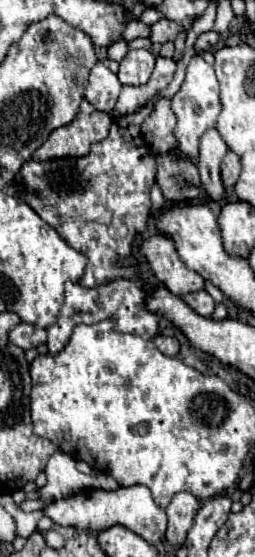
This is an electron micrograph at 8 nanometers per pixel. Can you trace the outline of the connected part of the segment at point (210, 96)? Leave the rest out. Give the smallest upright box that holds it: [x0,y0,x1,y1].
[172,54,222,162]

